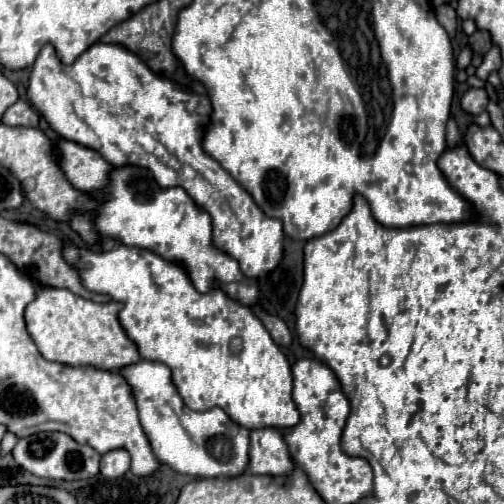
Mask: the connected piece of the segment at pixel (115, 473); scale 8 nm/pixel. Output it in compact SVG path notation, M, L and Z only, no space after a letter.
M125 449L109 451L101 457L101 475L107 479L119 479L129 471L129 453Z

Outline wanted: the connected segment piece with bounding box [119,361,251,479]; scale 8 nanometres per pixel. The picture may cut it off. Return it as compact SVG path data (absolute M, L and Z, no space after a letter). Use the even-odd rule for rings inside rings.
M139 361L135 365L129 365L125 369L119 371L129 385L133 387L133 395L137 401L137 409L139 409L139 417L141 417L141 425L149 437L149 443L153 447L155 457L165 463L167 467L171 467L177 473L183 475L193 475L193 477L201 477L201 479L211 479L211 477L241 477L247 467L249 467L249 429L237 425L221 407L213 407L209 411L193 411L189 409L175 383L171 381L171 371L163 365L163 363L153 363L153 361Z

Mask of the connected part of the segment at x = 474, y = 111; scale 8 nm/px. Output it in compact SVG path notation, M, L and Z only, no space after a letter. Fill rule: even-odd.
M469 89L461 99L461 107L463 107L463 111L477 117L479 113L485 111L487 101L489 101L489 97L487 97L485 89Z

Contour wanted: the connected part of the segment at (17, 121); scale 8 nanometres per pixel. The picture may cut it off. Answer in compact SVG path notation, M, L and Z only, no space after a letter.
M19 99L15 105L7 109L7 115L3 117L5 125L23 125L23 127L39 127L39 115L37 111L23 99Z

